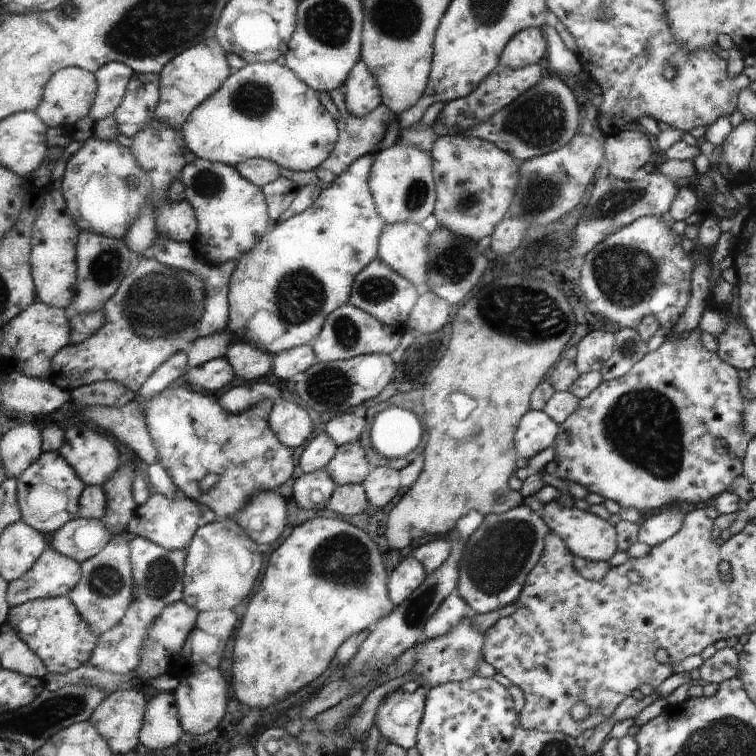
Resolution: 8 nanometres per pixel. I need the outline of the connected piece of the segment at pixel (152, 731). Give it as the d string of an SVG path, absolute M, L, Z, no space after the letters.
M159 692L155 696L147 696L147 716L143 722L141 744L151 748L153 752L161 752L163 748L175 746L185 728L179 716L179 702L171 692Z

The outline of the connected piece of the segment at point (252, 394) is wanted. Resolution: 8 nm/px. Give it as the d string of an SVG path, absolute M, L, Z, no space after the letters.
M237 382L231 386L231 390L227 390L225 394L219 394L221 396L221 406L225 410L229 410L231 414L239 414L239 412L245 412L249 410L249 406L255 406L263 400L279 400L279 388L277 386L271 386L271 384L259 384L259 382L251 382L251 384L245 384L245 382Z

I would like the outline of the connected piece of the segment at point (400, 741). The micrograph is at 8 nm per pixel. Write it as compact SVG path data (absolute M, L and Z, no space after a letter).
M417 688L411 692L395 692L387 702L377 710L377 724L381 734L389 744L397 744L405 750L411 750L419 744L419 732L427 710L427 688Z

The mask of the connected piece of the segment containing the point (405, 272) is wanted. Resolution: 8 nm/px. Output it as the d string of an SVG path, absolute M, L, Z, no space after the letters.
M385 224L379 244L379 258L391 264L401 276L413 280L421 292L429 290L429 236L421 224Z

